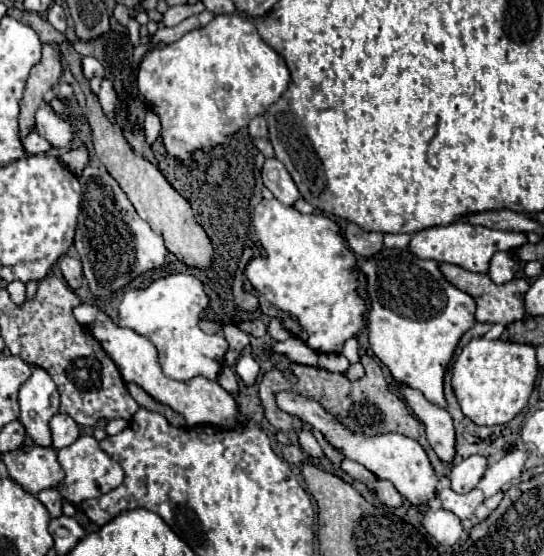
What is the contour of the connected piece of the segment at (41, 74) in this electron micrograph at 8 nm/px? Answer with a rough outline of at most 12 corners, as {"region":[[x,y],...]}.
{"region":[[51,44],[31,70],[19,112],[19,138],[35,126],[35,112],[61,76]]}

